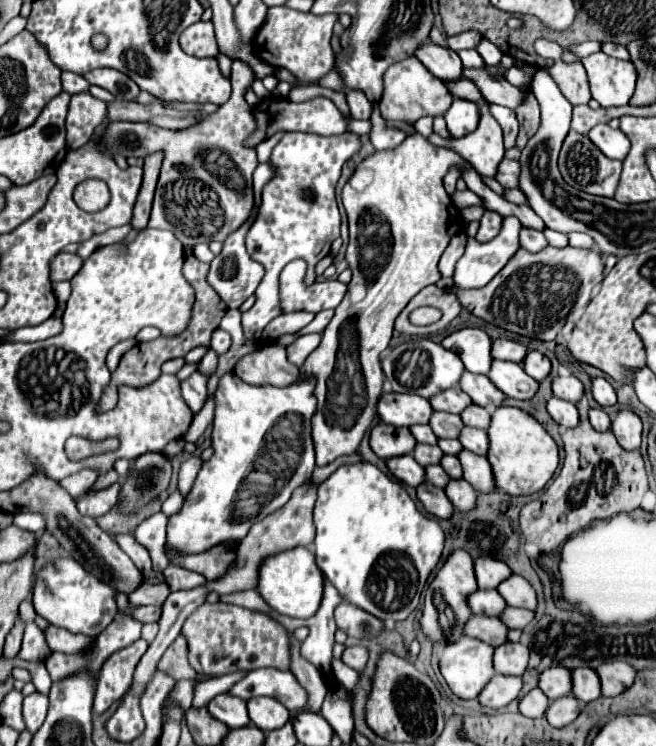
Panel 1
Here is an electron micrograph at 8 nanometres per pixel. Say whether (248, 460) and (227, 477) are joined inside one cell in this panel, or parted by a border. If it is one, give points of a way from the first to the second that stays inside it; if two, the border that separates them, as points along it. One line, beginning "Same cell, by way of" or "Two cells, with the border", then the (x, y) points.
Same cell, by way of (239, 472)

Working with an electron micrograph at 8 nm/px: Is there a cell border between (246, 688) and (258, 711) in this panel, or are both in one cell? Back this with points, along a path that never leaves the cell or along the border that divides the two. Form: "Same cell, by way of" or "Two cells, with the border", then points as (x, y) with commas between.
Two cells, with the border (246, 702), (249, 699), (253, 699), (253, 697), (272, 697), (274, 700), (277, 700), (279, 703), (282, 703), (291, 713)

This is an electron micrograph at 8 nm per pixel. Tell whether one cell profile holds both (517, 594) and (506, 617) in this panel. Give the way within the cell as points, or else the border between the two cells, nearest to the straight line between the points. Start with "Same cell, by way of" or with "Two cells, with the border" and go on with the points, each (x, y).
Two cells, with the border (507, 607), (516, 607), (535, 611)

